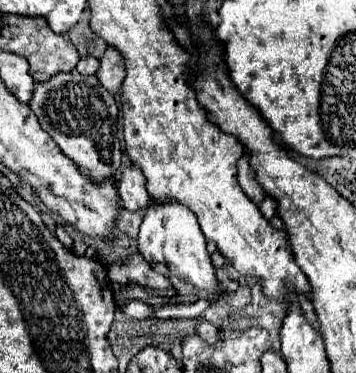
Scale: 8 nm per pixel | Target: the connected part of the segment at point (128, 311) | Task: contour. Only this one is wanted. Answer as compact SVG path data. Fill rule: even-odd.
M137 299L129 301L127 305L123 305L123 307L119 307L119 309L121 309L125 315L133 317L133 319L153 319L153 317L155 317L153 307L145 305L143 301L137 301Z

